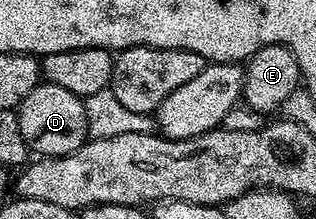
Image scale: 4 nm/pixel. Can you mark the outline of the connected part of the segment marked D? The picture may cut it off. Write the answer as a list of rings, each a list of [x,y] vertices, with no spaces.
[[[39,82],[29,93],[29,97],[25,97],[25,101],[19,103],[17,114],[21,125],[21,137],[28,152],[36,156],[68,155],[76,151],[82,143],[88,142],[85,102],[80,96],[69,93],[69,89],[61,89],[61,85]]]

